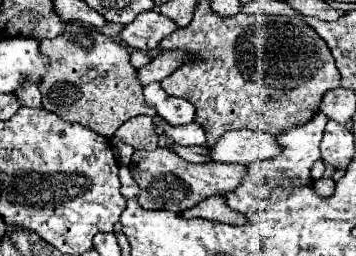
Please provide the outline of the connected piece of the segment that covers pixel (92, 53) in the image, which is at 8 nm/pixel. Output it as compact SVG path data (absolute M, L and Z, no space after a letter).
M74 21L68 23L58 37L42 39L40 53L50 59L50 67L44 79L40 79L42 107L60 115L64 121L80 123L102 137L112 137L130 117L156 115L144 101L136 69L130 65L128 49L112 37Z

